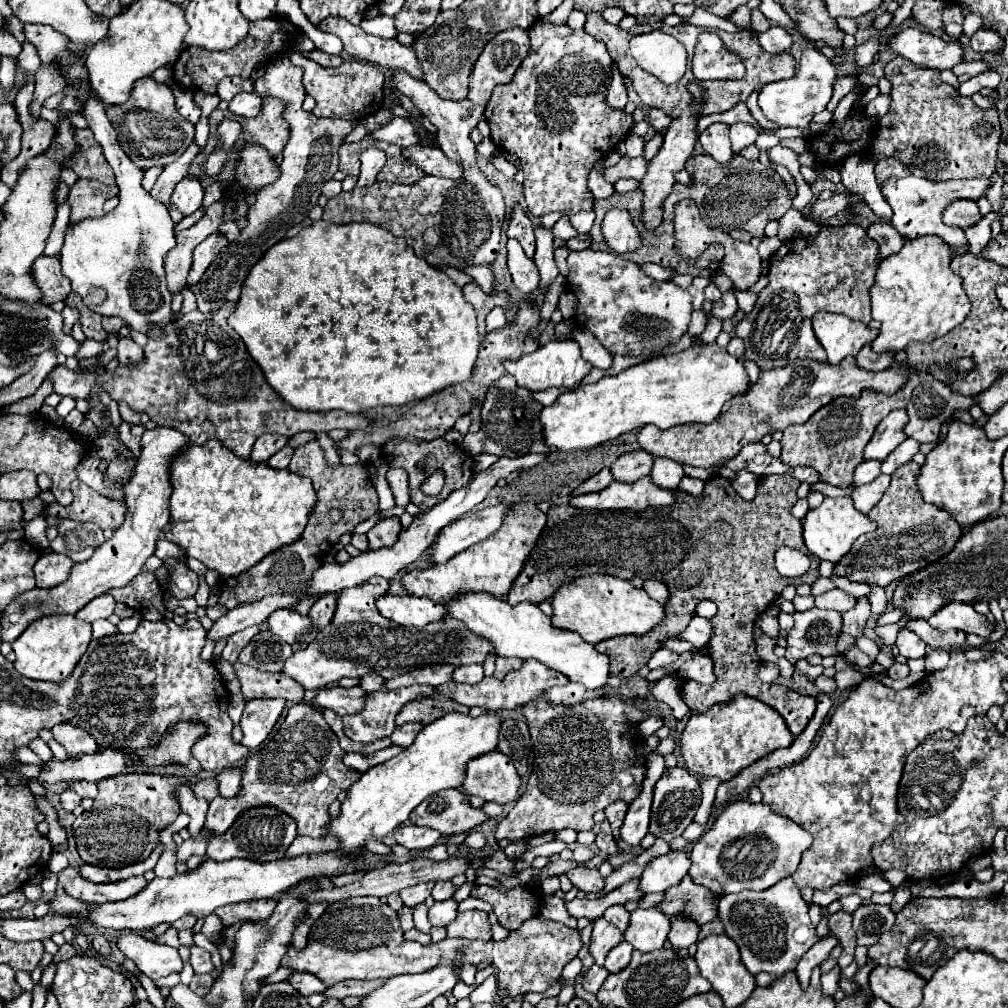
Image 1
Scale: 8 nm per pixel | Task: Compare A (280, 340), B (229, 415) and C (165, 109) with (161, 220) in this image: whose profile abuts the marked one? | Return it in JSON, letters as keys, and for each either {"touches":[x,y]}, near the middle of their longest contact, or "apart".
{"A":"apart","B":{"touches":[160,326]},"C":{"touches":[120,142]}}

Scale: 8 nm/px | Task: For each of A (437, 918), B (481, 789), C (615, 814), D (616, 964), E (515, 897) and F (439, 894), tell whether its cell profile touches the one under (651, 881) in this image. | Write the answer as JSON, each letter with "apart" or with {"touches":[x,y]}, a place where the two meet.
{"A":"apart","B":"apart","C":"apart","D":"apart","E":"apart","F":"apart"}

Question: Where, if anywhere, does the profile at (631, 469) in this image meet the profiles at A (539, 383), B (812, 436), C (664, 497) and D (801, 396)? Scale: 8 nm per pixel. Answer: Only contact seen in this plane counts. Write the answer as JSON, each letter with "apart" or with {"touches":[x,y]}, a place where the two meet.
{"A":"apart","B":"apart","C":{"touches":[631,483]},"D":{"touches":[647,452]}}

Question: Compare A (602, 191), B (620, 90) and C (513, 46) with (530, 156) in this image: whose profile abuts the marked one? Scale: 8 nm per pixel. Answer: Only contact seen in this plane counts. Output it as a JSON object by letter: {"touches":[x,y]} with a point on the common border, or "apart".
{"A":{"touches":[588,186]},"B":{"touches":[607,91]},"C":{"touches":[514,72]}}

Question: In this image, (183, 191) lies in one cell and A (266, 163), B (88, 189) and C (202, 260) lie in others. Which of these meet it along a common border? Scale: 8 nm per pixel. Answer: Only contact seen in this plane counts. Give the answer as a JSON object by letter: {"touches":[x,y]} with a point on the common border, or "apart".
{"A":"apart","B":"apart","C":"apart"}

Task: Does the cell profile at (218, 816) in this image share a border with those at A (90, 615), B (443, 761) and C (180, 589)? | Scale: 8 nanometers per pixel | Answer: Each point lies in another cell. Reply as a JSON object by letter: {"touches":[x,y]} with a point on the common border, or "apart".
{"A":"apart","B":{"touches":[355,781]},"C":"apart"}

